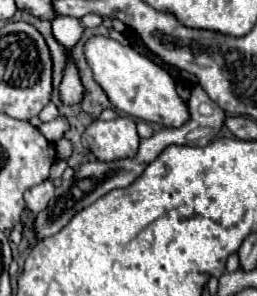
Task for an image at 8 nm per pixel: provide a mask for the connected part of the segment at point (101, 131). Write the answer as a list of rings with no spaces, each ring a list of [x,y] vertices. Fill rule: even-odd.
[[[126,116],[110,122],[96,120],[82,134],[82,146],[102,162],[130,158],[138,152],[138,144],[140,136],[136,132],[136,122]]]

